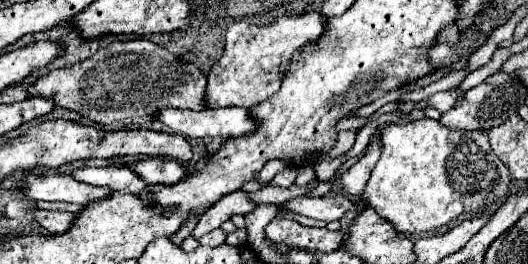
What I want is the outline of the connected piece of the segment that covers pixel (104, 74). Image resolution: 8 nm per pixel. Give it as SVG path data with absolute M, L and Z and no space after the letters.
M146 39L114 41L108 47L96 51L86 61L50 71L48 75L36 79L28 87L30 97L46 97L46 99L54 101L56 105L60 105L68 111L78 111L82 117L88 117L94 123L114 125L118 129L126 129L134 121L138 121L138 123L140 121L152 121L154 119L152 113L162 109L162 107L192 109L192 111L202 109L204 91L206 91L206 75L200 69L196 69L196 65L180 61L170 51L166 51L164 47L160 47L152 41L146 41Z

